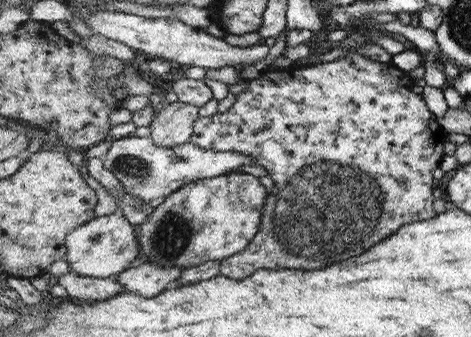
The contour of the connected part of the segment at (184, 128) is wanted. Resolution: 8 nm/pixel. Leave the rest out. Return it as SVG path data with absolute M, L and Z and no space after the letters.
M182 102L165 103L157 114L152 128L155 143L166 148L180 146L190 141L199 108Z

